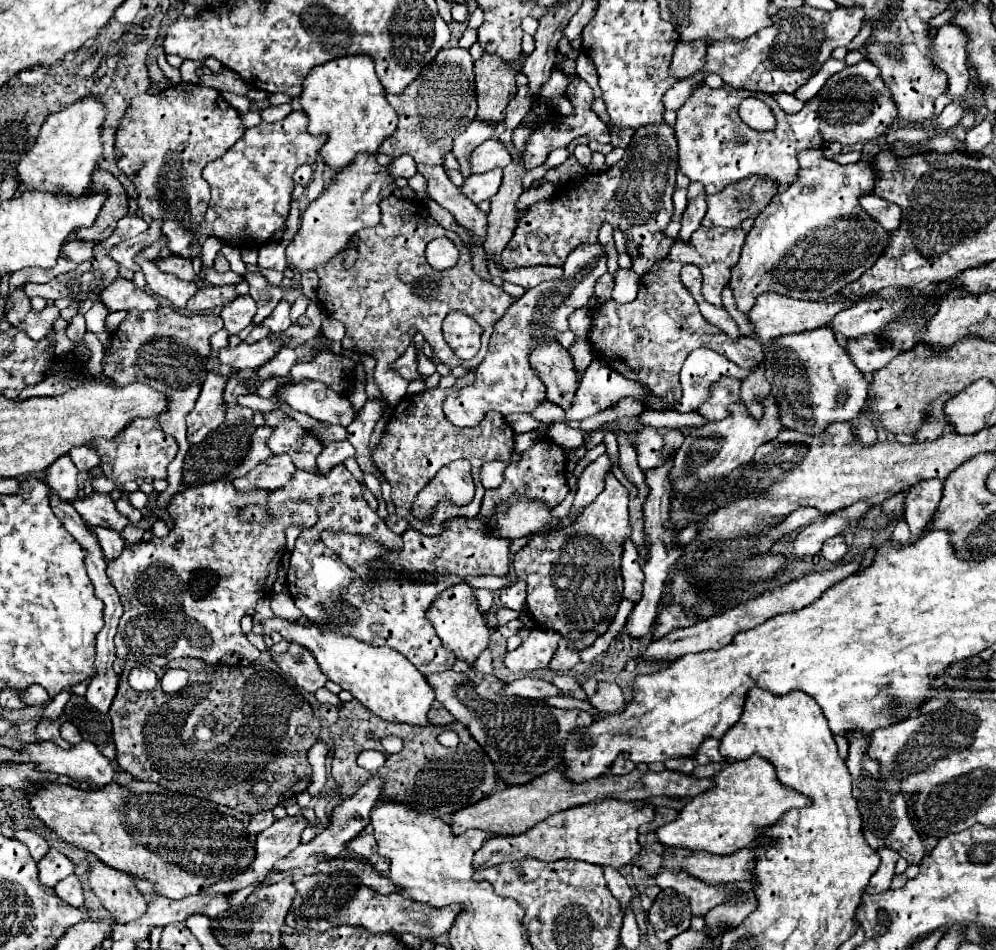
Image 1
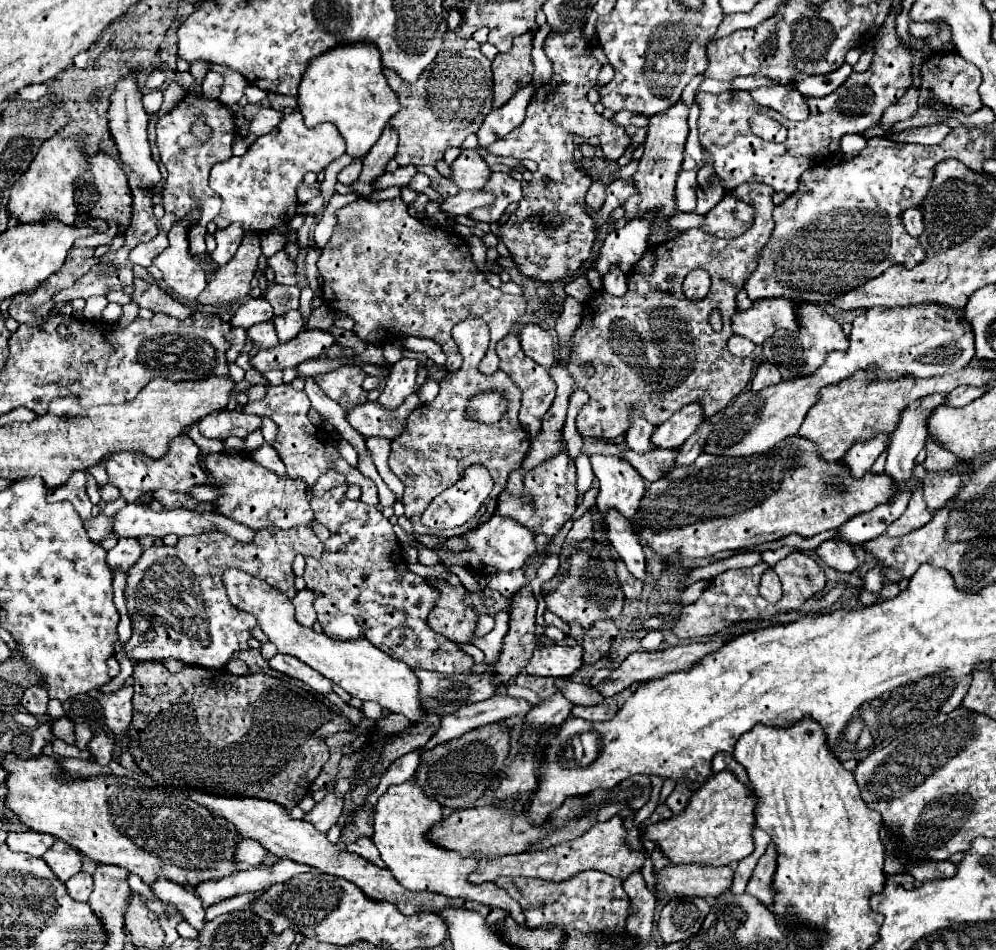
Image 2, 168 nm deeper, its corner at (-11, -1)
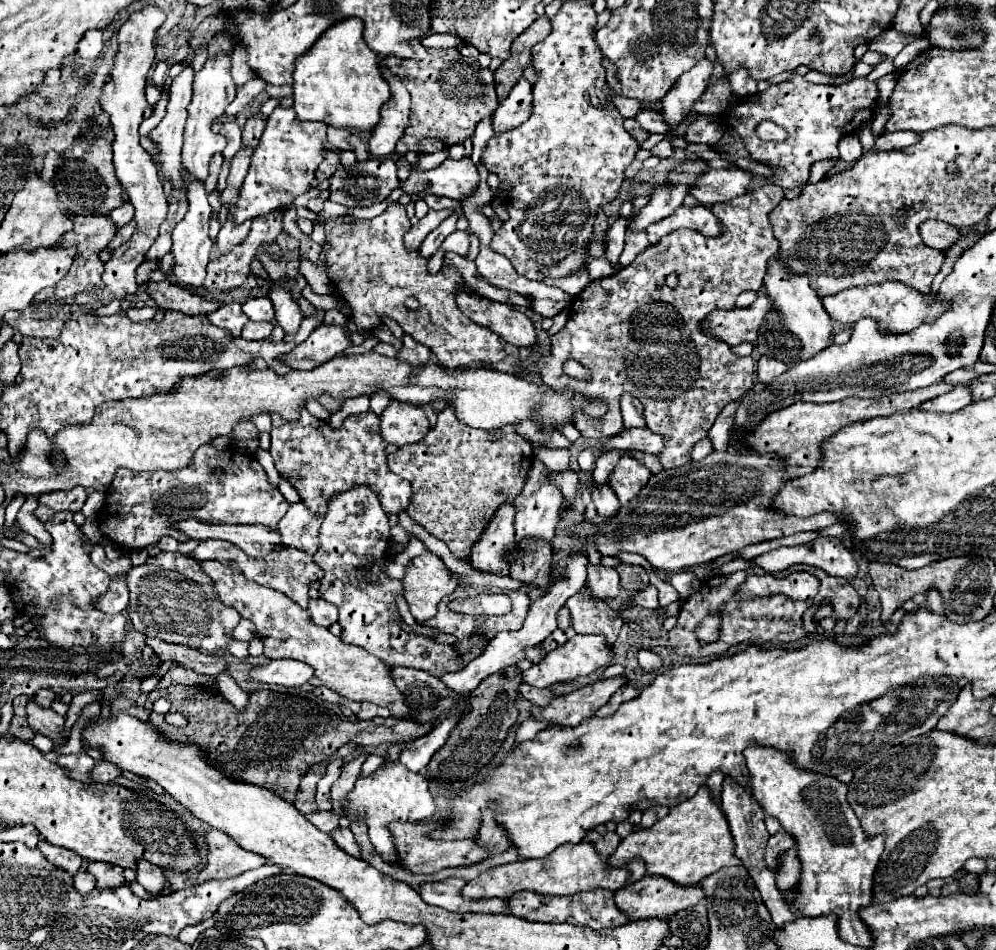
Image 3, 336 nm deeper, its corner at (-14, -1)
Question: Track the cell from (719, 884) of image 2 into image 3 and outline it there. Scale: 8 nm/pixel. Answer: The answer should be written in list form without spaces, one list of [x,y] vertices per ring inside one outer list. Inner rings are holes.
[[[642,877],[636,883],[624,885],[614,893],[614,903],[616,907],[628,915],[628,919],[668,919],[670,915],[676,915],[678,911],[692,907],[696,903],[704,901],[704,891],[698,885],[692,887],[680,887],[670,883],[668,879],[660,877]]]

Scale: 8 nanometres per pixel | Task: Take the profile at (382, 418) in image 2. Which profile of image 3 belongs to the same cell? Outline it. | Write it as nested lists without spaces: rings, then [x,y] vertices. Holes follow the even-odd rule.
[[[392,401],[380,417],[380,433],[386,443],[398,447],[418,443],[430,431],[428,417],[420,407]]]

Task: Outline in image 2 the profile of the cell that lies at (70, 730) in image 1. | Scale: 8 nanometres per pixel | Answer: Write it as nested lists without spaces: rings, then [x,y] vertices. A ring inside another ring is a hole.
[[[59,717],[55,721],[57,723],[53,725],[53,735],[67,743],[75,743],[75,723],[69,717]]]

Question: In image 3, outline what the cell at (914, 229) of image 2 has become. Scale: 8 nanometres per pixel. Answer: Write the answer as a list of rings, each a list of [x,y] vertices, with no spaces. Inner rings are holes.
[[[926,221],[920,225],[920,235],[922,241],[938,251],[948,251],[960,237],[962,233],[956,227],[950,227],[948,223],[942,221]]]

